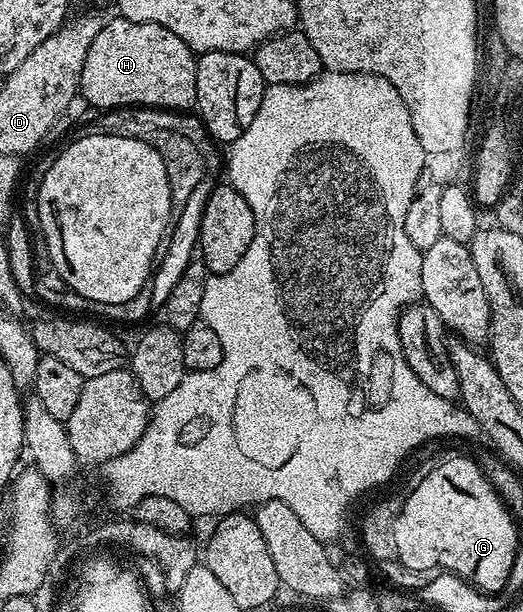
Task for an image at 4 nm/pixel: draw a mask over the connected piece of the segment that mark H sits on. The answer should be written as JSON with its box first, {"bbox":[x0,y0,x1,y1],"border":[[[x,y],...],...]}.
{"bbox":[80,17,198,109],"border":[[[114,17],[114,20],[103,22],[100,33],[96,33],[96,41],[92,41],[92,49],[88,49],[88,57],[84,57],[84,73],[80,73],[80,94],[86,98],[87,104],[91,108],[113,109],[116,107],[151,107],[153,109],[190,109],[196,104],[196,65],[198,64],[195,52],[190,50],[190,46],[172,29],[164,29],[164,25],[155,23],[141,23],[140,21],[128,21],[121,17]]]}

